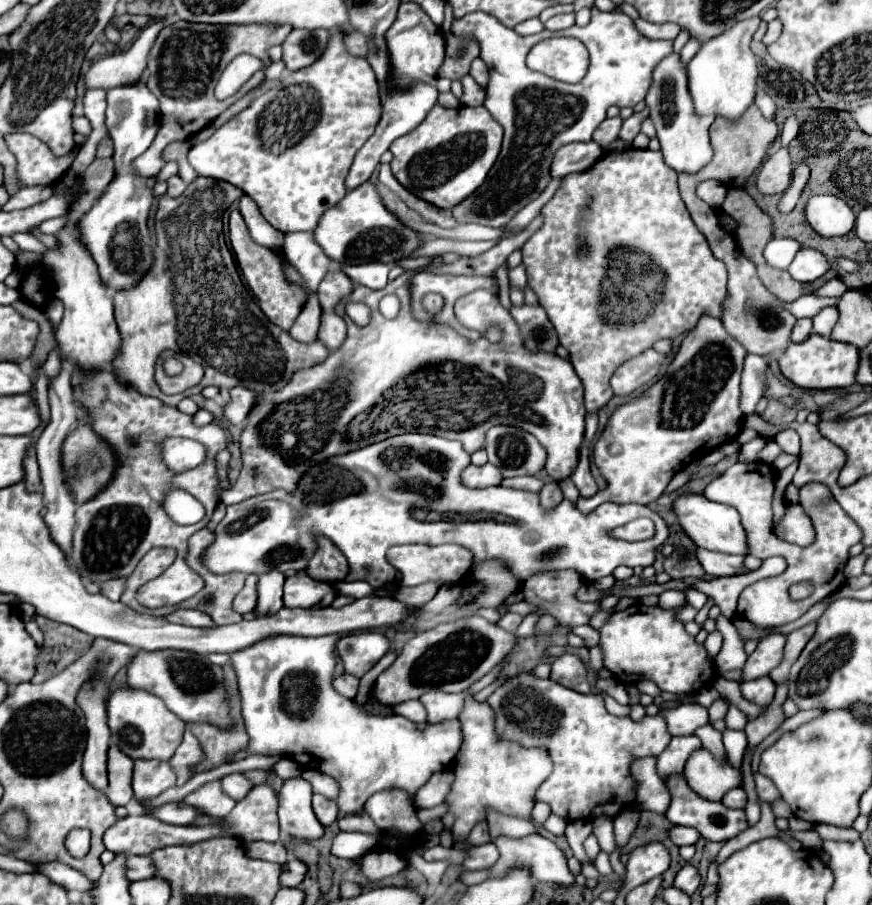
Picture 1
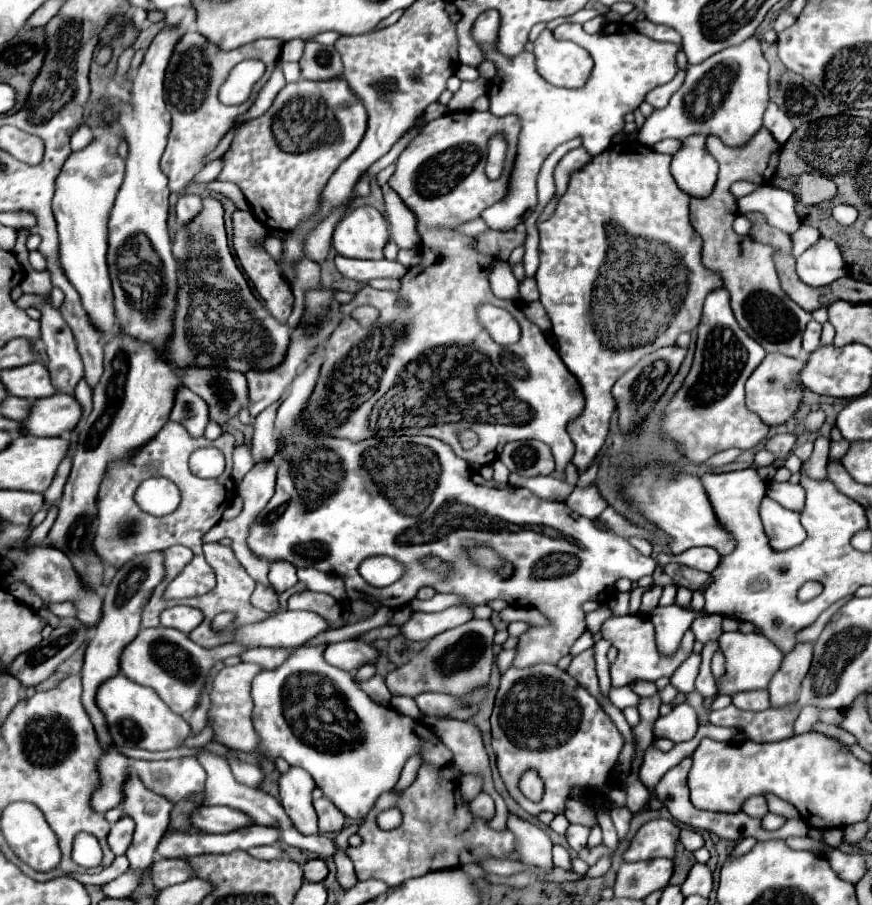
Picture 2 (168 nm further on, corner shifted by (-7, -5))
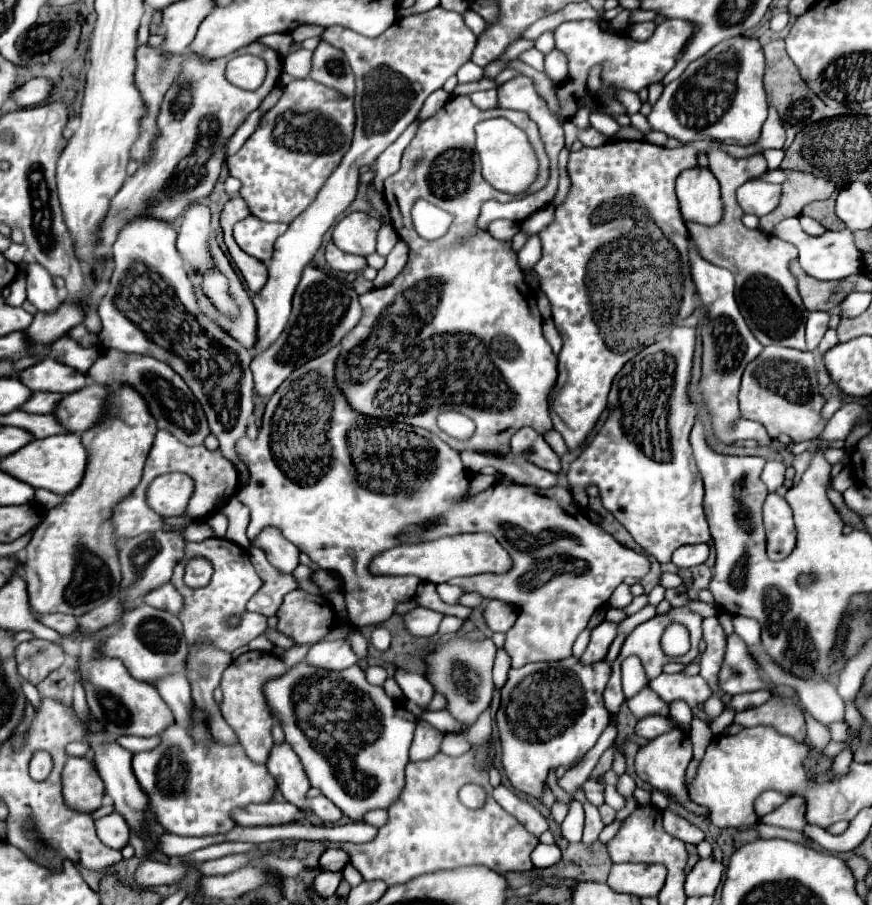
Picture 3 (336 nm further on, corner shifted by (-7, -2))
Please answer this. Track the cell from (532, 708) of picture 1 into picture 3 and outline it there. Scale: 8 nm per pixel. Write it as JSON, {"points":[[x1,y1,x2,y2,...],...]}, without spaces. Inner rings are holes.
{"points":[[575,657,509,669,495,721,501,741,501,765,517,791,543,799,549,771,575,767,597,743,609,723,609,711,603,703,609,675,607,661,583,665]]}

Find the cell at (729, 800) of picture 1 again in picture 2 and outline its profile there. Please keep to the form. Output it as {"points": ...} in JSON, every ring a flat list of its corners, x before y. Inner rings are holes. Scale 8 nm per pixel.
{"points":[[753,796,753,798,749,798,749,800,743,804,743,812,749,814,749,816,753,816,753,818,763,818,763,816,769,812,765,796]]}

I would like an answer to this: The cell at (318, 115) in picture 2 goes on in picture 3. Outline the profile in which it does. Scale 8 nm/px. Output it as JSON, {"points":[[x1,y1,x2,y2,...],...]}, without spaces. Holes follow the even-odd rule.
{"points":[[313,79,291,81,283,87,283,95,273,109,269,109,255,133,245,141,245,145,227,159,229,175,241,181,241,197,247,201,251,215,273,221,273,223,291,223,317,195,325,179,339,165,347,149,351,147,355,129,355,107,353,97,339,95,331,87,323,87]]}

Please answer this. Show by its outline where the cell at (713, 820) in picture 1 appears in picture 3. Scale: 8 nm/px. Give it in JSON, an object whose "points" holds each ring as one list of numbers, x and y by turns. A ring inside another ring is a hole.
{"points":[[671,731,671,733,665,733,665,735,659,735,655,737,653,741,649,741,647,747,641,747,637,757,635,757,635,771,637,775,649,783,653,789,665,793,667,797,675,799,681,807,685,807,687,811,695,813,695,815,701,815,701,817,709,817,709,811,707,807,703,805,697,805,689,799,689,793,687,793,687,783,685,783,685,771,689,767,693,759,693,751,691,751,691,741,689,741,689,735,683,733,683,731]]}

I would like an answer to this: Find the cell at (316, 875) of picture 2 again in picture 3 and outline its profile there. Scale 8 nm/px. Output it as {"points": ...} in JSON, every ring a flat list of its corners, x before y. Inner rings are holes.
{"points":[[327,849,319,859,319,867,323,871,341,871,347,861,349,861,347,853,337,851,337,849]]}

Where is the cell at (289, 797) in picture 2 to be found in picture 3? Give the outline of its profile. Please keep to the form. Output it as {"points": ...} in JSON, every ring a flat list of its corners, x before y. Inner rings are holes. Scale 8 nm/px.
{"points":[[287,743,273,745,267,769,275,777,285,801,295,803,295,807,299,807,301,811,307,811,307,791,311,785,301,767,299,757]]}

